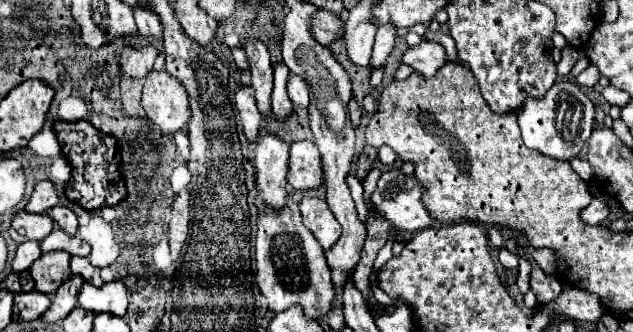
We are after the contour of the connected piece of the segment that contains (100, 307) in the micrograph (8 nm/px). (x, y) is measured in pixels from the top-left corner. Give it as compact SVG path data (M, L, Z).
M123 280L109 282L101 288L95 288L89 282L85 282L79 294L79 306L95 314L111 312L115 316L123 316L129 306L129 290L123 284Z

